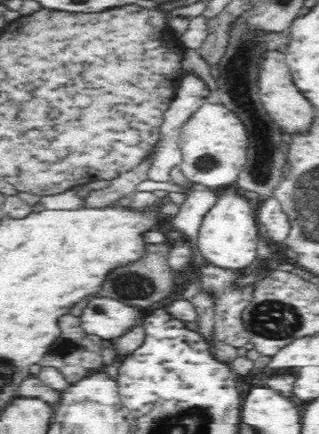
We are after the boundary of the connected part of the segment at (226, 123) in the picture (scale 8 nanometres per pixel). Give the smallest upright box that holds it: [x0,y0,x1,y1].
[180,103,248,195]

